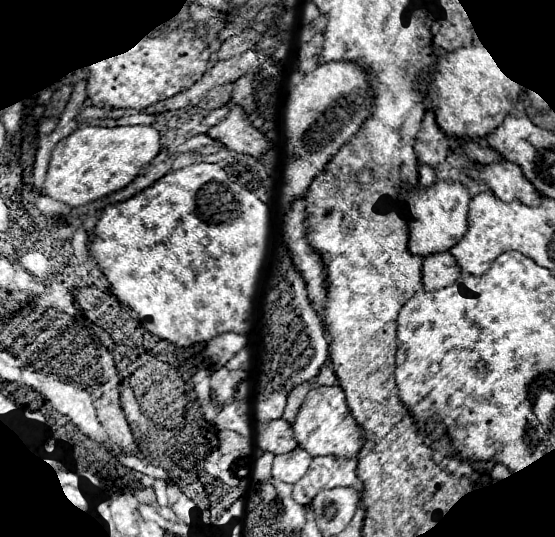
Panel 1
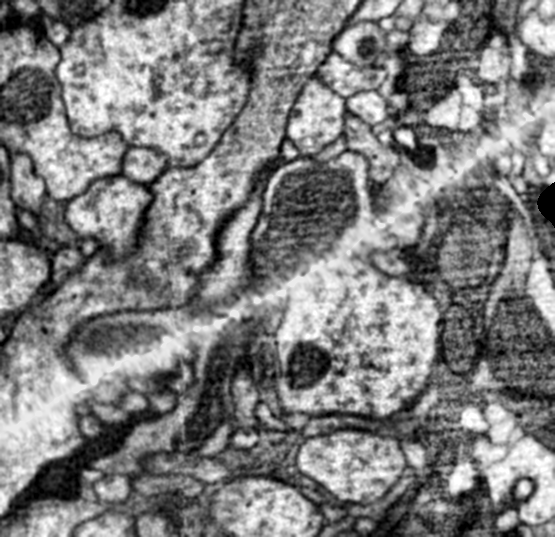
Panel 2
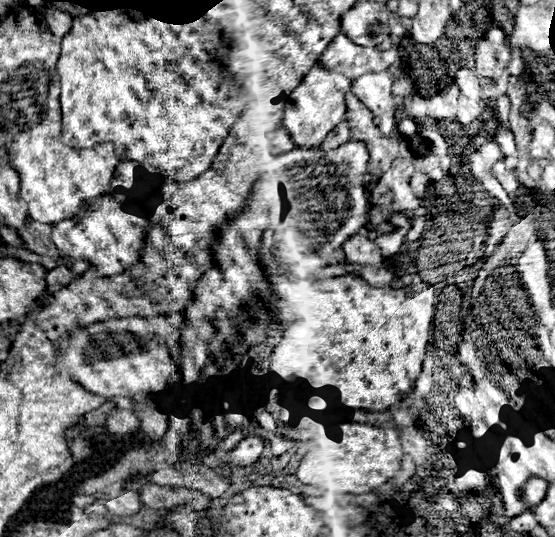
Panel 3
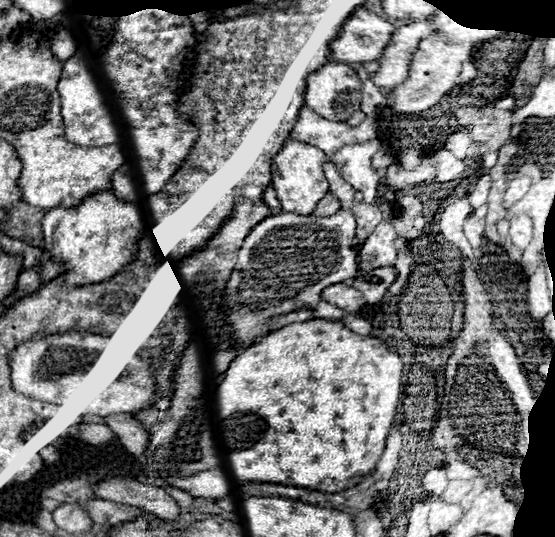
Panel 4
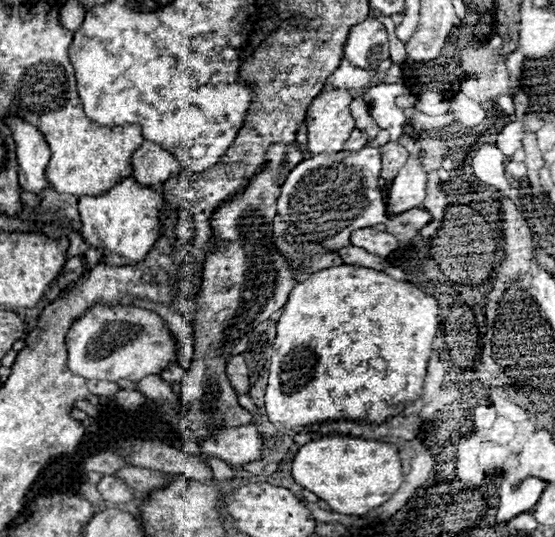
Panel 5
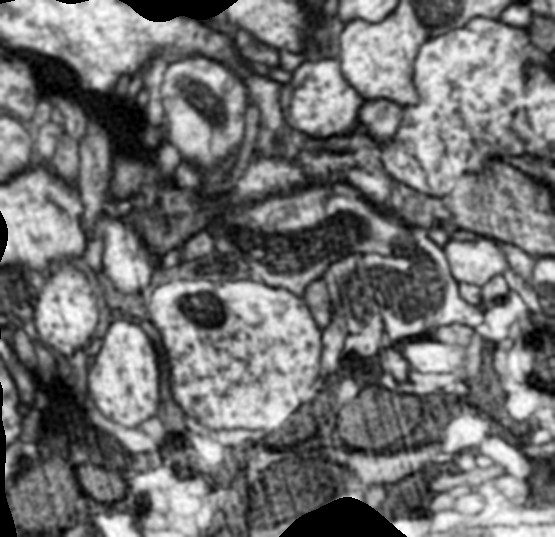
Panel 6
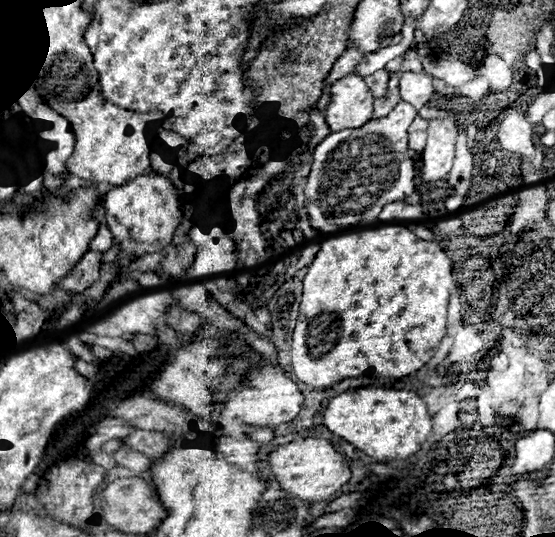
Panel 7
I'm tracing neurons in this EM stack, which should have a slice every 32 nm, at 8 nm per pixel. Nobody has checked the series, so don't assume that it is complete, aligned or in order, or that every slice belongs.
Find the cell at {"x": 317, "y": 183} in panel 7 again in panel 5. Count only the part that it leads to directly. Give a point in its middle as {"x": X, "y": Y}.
{"x": 326, "y": 199}

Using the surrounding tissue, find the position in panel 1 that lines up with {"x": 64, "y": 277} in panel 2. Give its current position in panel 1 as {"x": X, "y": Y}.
{"x": 426, "y": 130}

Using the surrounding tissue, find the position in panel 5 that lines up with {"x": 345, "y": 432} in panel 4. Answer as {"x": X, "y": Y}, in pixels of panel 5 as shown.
{"x": 386, "y": 361}

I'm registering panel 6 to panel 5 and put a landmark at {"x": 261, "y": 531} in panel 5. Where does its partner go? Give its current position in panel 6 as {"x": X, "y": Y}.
{"x": 48, "y": 302}

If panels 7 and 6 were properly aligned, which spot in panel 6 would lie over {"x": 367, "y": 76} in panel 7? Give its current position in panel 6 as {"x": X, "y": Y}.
{"x": 502, "y": 276}

